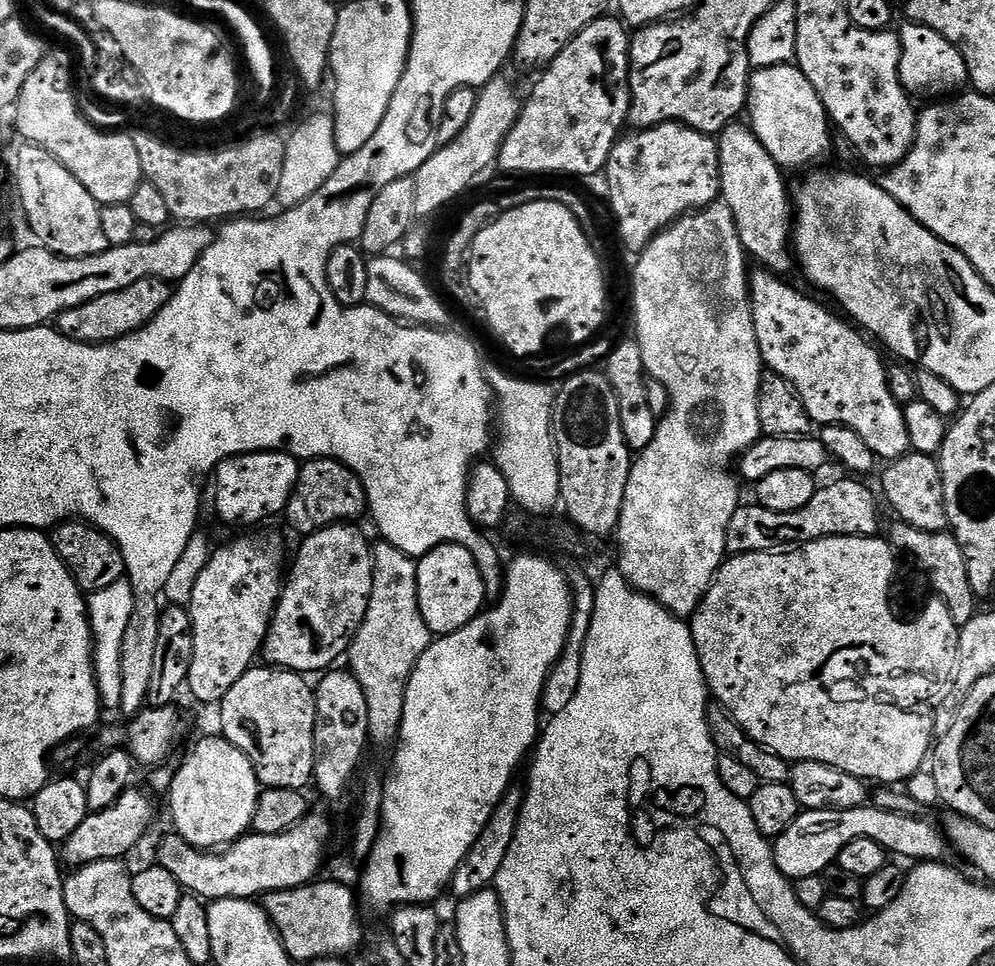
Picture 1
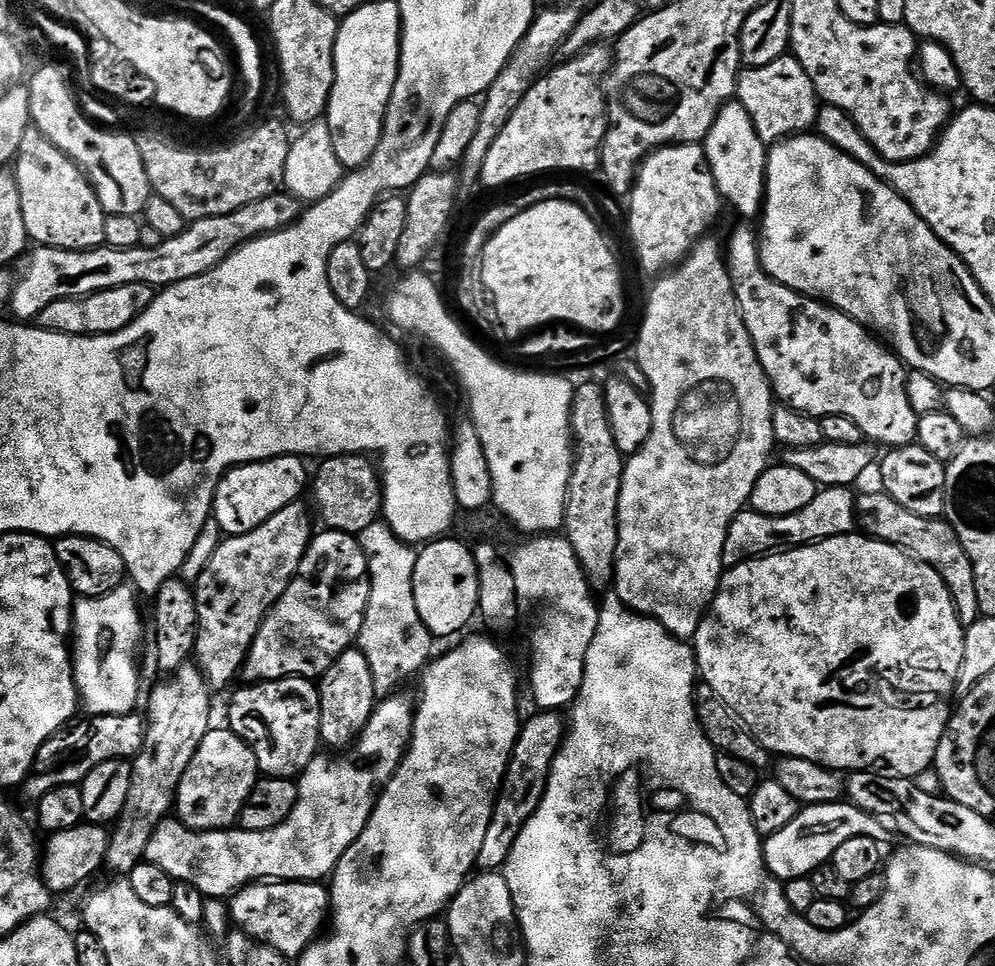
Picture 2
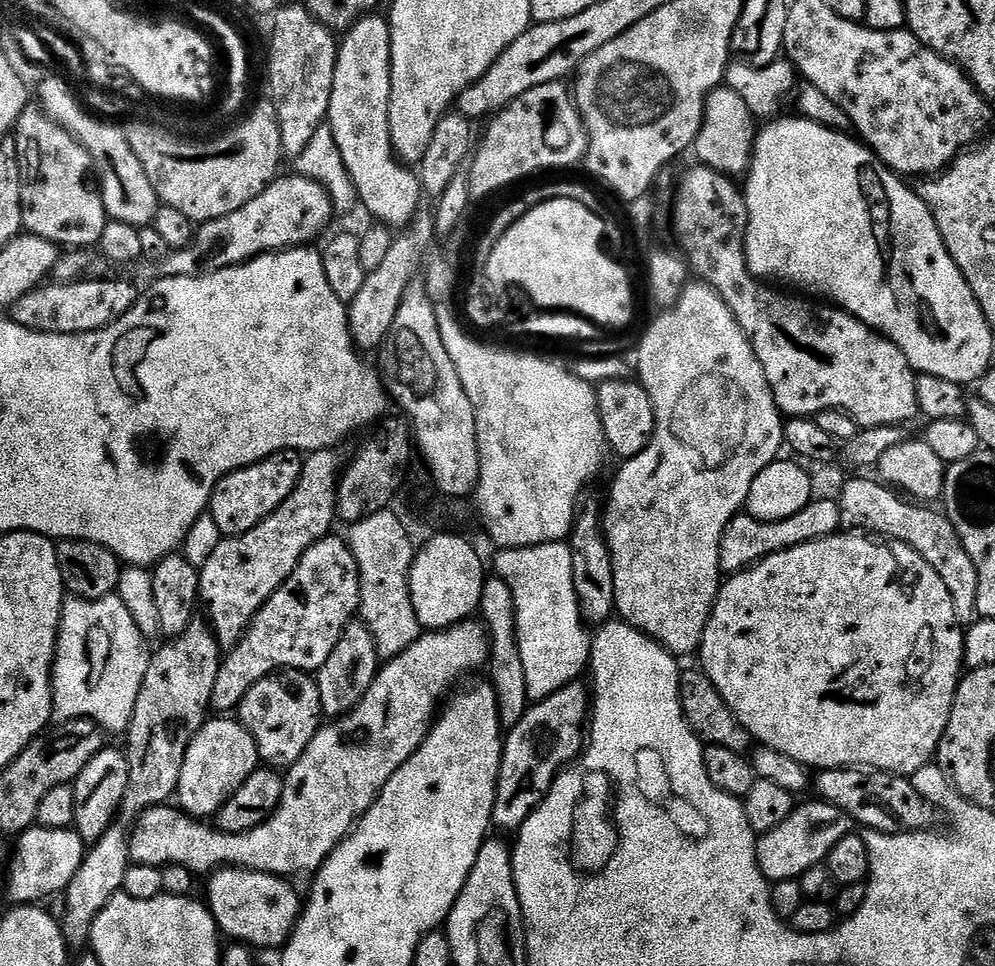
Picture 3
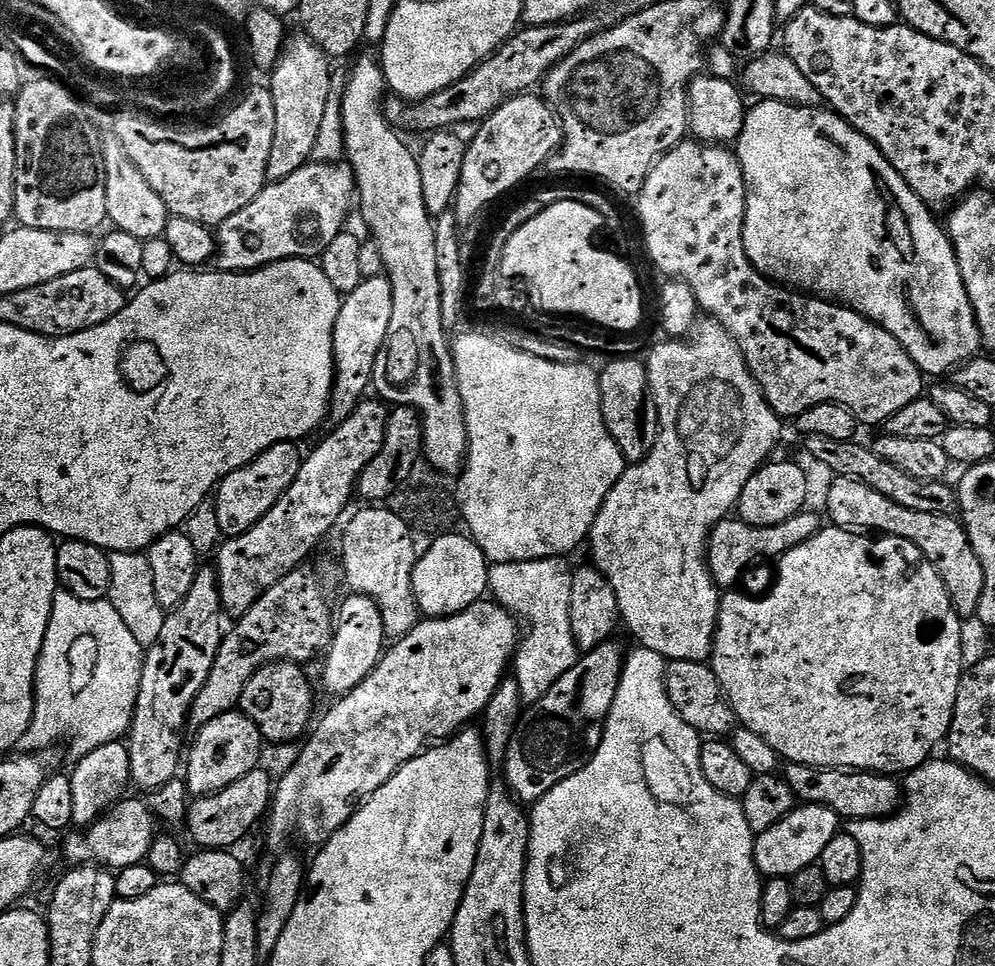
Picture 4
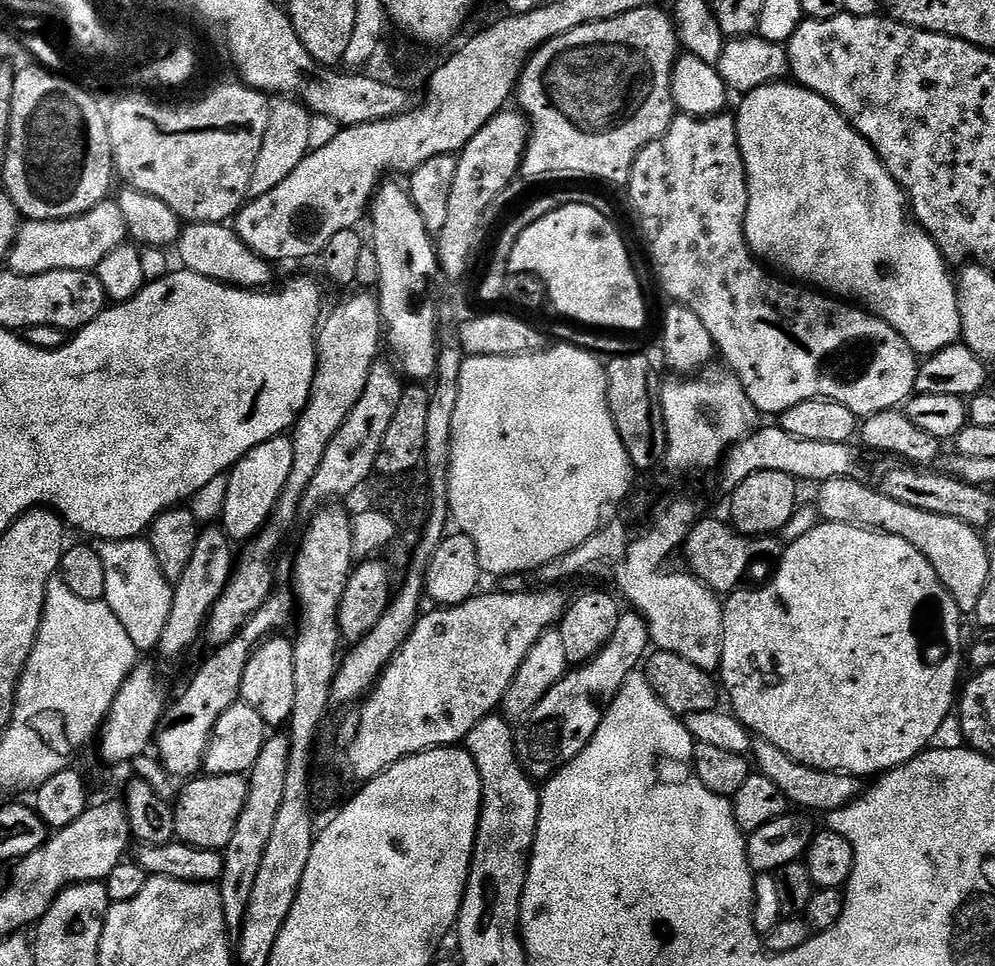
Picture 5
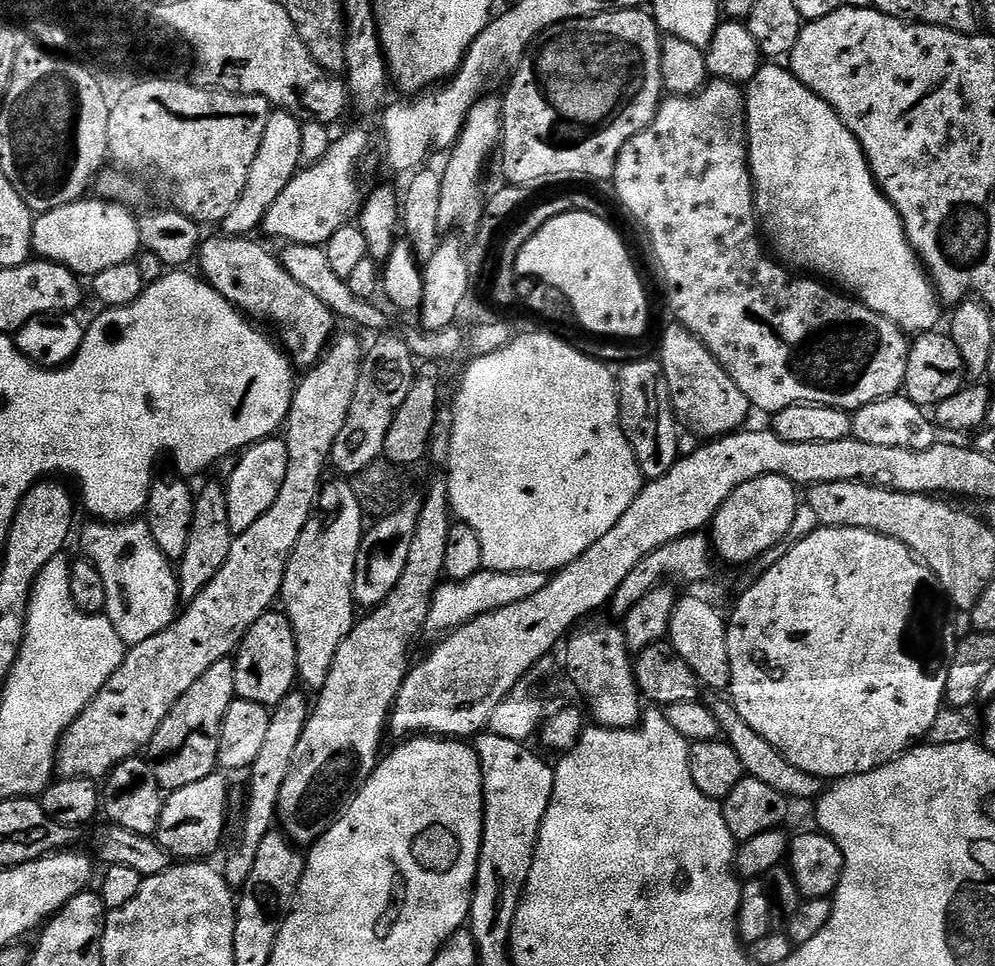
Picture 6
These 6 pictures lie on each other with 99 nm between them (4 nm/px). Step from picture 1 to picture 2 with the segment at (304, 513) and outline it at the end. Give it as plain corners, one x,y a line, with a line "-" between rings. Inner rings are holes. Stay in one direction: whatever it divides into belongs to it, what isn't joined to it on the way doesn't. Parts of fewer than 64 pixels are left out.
367,455
329,456
317,463
320,465
314,468
310,480
310,496
312,492
315,515
325,529
359,537
366,526
377,523
384,507
384,489
380,487
377,465
368,460
371,459

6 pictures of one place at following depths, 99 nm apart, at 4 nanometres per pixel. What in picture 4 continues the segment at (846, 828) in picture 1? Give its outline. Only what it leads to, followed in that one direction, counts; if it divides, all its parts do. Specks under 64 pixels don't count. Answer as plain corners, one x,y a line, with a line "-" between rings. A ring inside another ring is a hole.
801,803
793,808
790,814
786,814
786,818
778,822
778,826
770,826
770,830
756,836
754,846
756,869
764,878
774,876
791,878
798,874
798,870
806,870
806,866
817,863
830,838
834,838
841,828
842,818
834,810
817,804

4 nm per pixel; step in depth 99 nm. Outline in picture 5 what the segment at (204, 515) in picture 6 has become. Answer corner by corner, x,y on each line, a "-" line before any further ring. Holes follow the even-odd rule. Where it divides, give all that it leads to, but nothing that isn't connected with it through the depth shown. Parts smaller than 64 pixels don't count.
208,526
201,531
198,543
194,546
194,554
186,566
182,578
175,581
173,605
170,606
170,616
162,632
159,654
168,660
176,660
184,656
195,646
206,632
206,625
212,608
222,598
226,586
232,581
234,571
234,556
232,560
233,541
224,533
223,527

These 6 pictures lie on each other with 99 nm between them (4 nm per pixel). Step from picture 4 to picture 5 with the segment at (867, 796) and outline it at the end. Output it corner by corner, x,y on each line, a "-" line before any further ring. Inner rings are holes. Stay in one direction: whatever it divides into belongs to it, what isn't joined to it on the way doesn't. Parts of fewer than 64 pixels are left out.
759,738
753,739
750,756
754,761
755,771
759,775
770,778
770,782
774,782
774,786
778,786
782,794
786,794
789,805
796,807
797,804
800,807
797,809
807,810
809,813
837,812
839,808
856,799
862,791
861,781
857,777
850,776
846,772
827,772
821,768
811,768
794,762
786,754
782,754
782,750
774,746
774,742
766,742
-
804,808
809,808
809,810

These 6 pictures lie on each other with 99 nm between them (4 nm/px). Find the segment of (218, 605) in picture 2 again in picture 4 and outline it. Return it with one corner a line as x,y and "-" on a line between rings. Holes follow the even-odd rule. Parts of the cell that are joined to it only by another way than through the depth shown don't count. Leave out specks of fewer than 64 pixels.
379,399
361,400
350,418
335,425
333,432
303,457
298,478
272,509
246,534
225,539
219,545
214,567
220,583
220,606
227,615
245,616
261,594
301,567
324,535
341,523
340,515
349,511
348,503
352,496
354,500
362,470
382,450
389,411
389,405

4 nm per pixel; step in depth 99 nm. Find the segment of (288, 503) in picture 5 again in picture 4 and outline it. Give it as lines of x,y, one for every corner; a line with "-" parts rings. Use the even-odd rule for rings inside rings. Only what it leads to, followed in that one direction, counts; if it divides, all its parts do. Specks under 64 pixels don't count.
387,275
364,280
349,296
343,297
338,310
338,318
334,322
334,362
336,373
332,379
332,401
328,403
328,420
338,425
350,414
354,414
357,404
369,395
372,388
372,371
374,362
378,362
378,354
386,342
386,334
390,334
390,318
394,314
394,290
390,286

